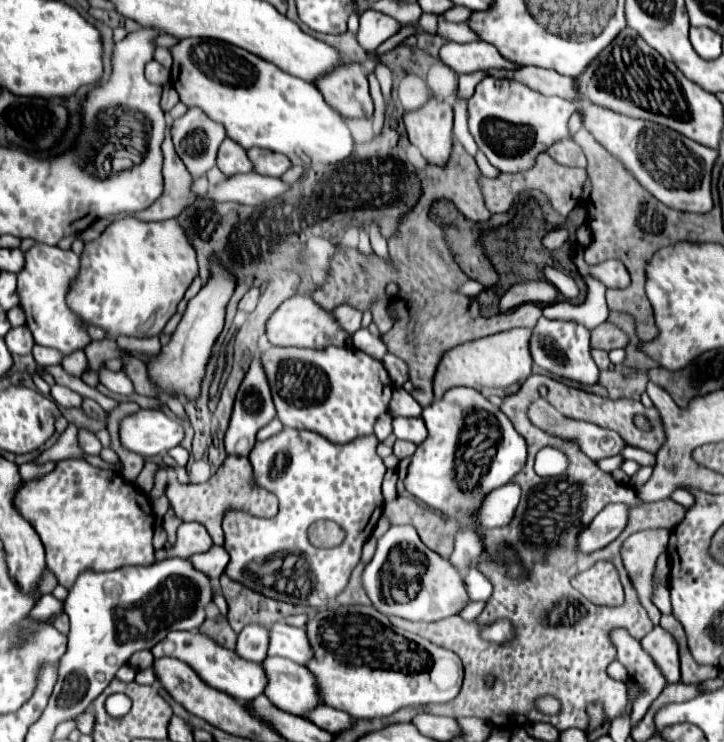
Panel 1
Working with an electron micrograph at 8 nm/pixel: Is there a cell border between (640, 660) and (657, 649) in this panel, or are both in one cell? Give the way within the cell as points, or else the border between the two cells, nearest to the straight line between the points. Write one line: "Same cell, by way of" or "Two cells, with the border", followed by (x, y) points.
Two cells, with the border (640, 641), (643, 650), (651, 656), (657, 668), (665, 677), (667, 685)

